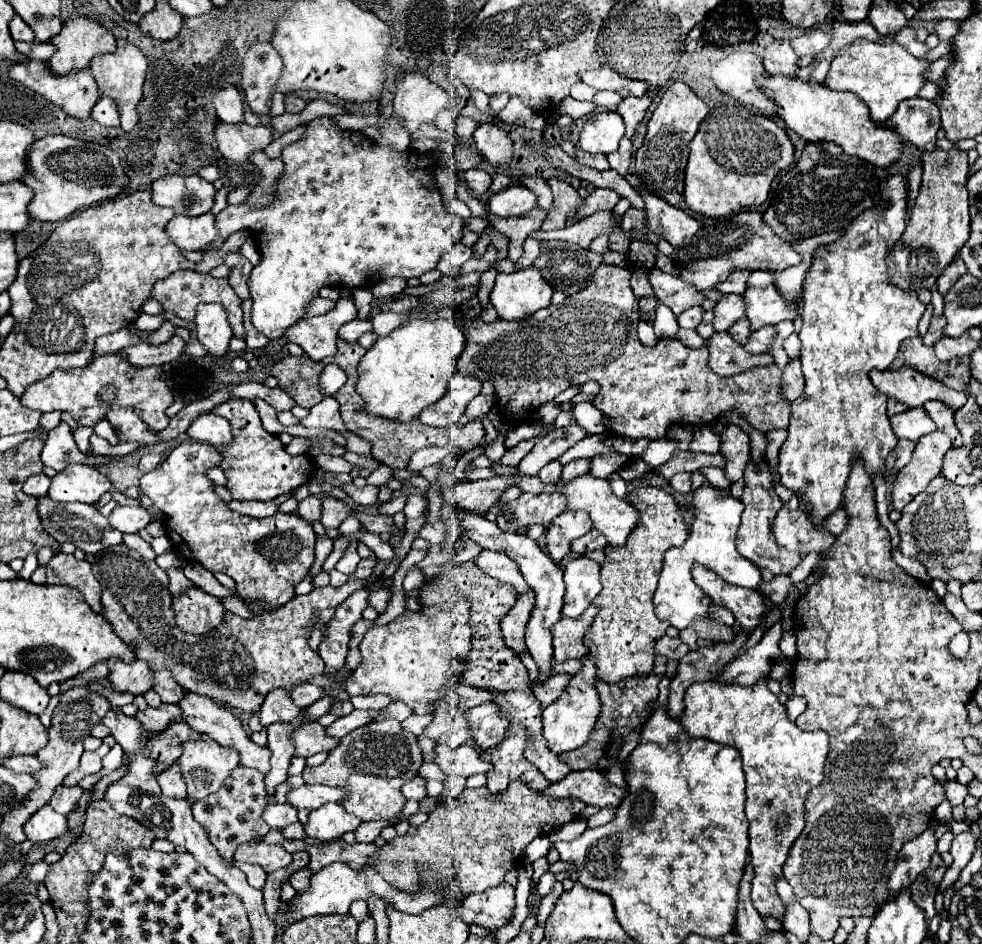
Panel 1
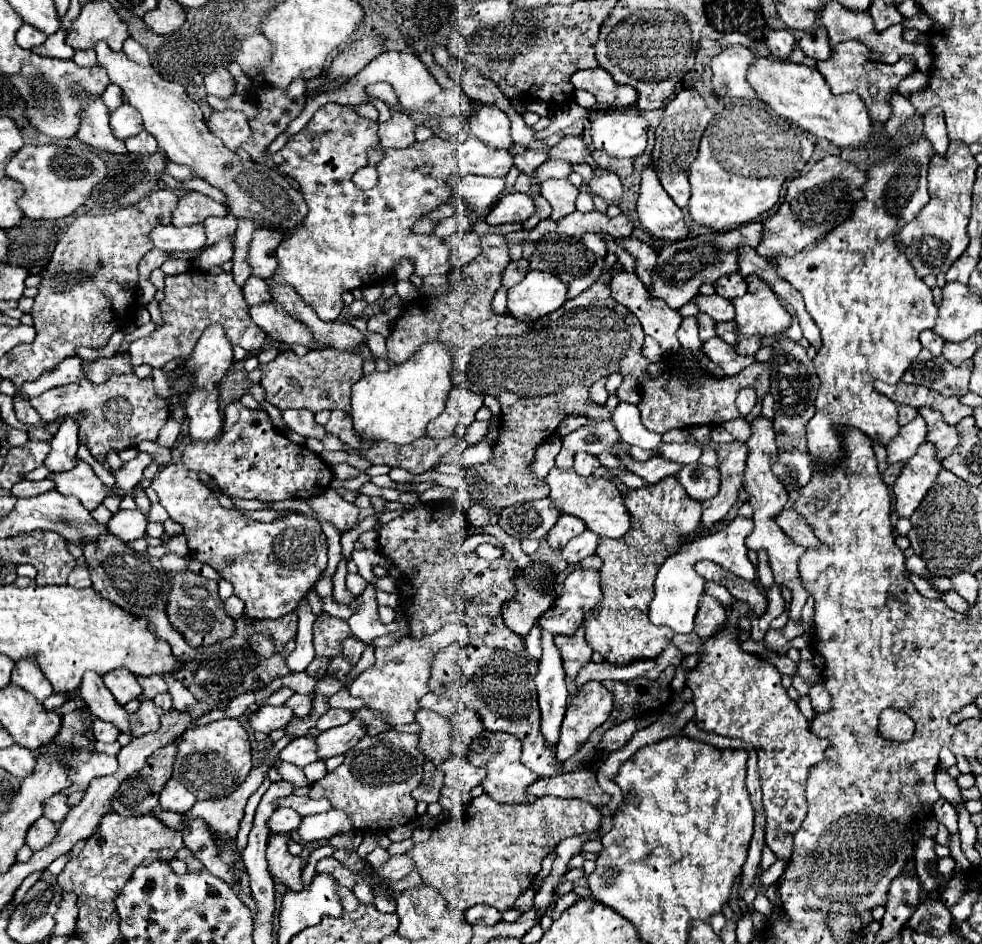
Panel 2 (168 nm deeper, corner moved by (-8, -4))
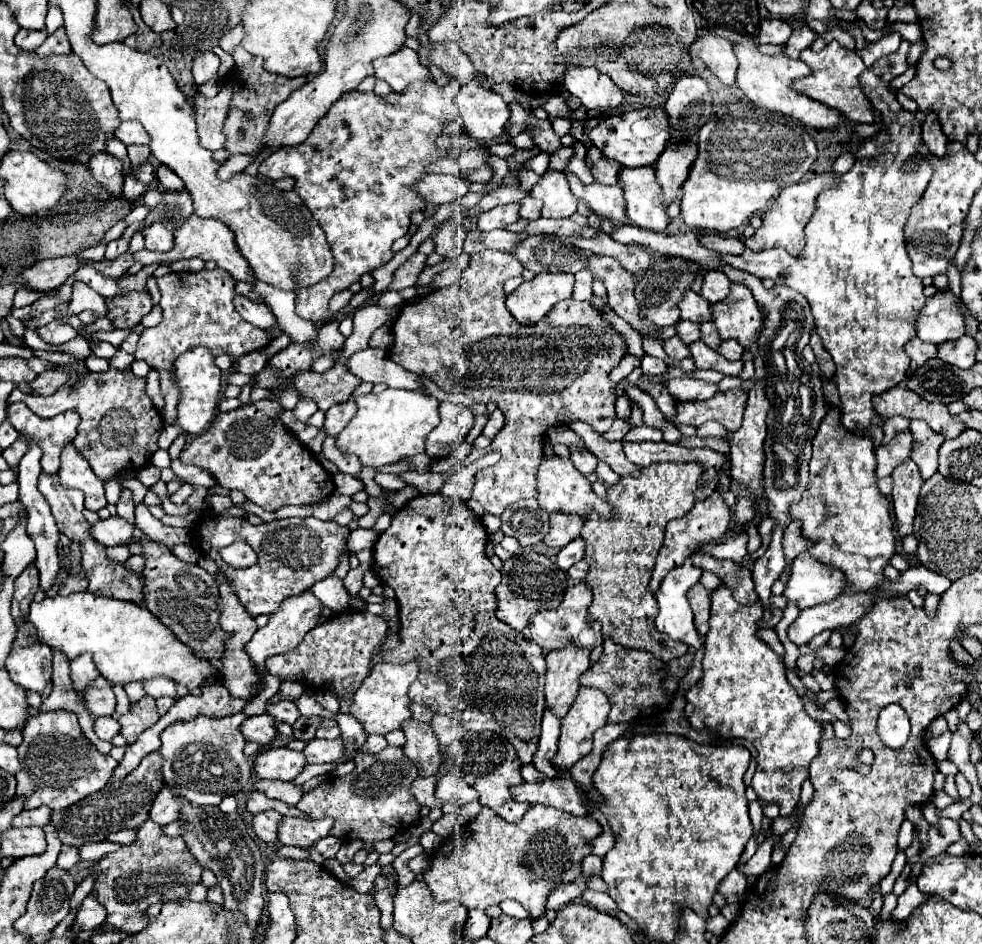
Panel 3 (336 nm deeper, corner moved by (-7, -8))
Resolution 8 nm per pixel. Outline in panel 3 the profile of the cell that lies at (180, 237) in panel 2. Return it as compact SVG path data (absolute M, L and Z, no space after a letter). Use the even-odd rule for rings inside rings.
M151 224L151 226L143 228L143 238L145 238L145 248L147 250L167 252L173 246L173 234L159 224Z

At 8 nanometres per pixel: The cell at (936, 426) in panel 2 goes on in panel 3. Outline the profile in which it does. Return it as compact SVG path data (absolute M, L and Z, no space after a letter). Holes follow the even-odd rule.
M911 420L909 430L913 434L911 460L919 466L921 478L929 480L937 472L937 450L943 438L939 438L939 434L935 434L927 426L927 422L919 422L919 420Z

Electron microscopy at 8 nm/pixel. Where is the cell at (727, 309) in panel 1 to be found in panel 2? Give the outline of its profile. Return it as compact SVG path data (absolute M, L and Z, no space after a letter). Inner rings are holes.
M714 294L714 296L698 296L696 298L702 312L710 314L716 322L730 322L736 316L736 310L730 300Z

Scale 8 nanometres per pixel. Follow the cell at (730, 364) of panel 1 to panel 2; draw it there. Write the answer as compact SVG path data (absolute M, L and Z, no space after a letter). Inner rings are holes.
M718 336L708 340L708 342L704 342L702 350L714 364L718 364L724 370L726 376L736 376L738 372L742 372L742 368L746 368L746 366L756 362L754 356L738 354L734 346L722 342Z

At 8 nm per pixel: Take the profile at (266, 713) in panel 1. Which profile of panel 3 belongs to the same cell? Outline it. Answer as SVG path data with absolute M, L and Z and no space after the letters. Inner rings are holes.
M263 714L263 716L251 716L247 718L241 726L239 726L241 734L249 740L249 742L257 742L259 746L267 746L277 730L275 730L275 720L269 716L269 714Z

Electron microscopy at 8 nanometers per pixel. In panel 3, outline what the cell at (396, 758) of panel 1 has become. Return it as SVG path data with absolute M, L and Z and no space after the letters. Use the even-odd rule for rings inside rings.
M387 746L379 754L363 754L359 752L355 756L355 770L341 778L331 778L327 784L319 784L317 788L303 794L303 798L297 802L297 808L305 812L311 818L333 818L335 824L331 828L331 836L335 838L347 838L347 840L363 840L363 842L379 842L379 840L391 840L395 834L405 830L413 820L419 818L419 804L411 798L409 786L417 778L415 764L403 754L397 746Z

